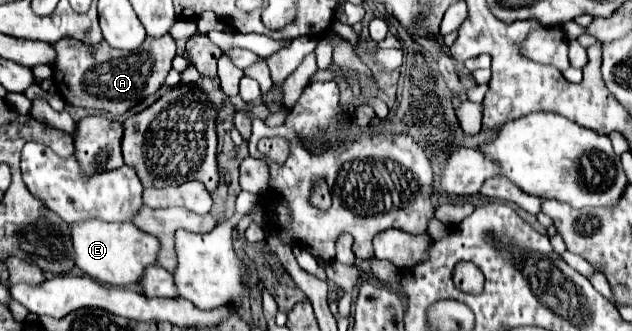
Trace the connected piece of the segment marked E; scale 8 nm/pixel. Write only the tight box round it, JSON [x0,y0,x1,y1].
[71,220,159,286]

